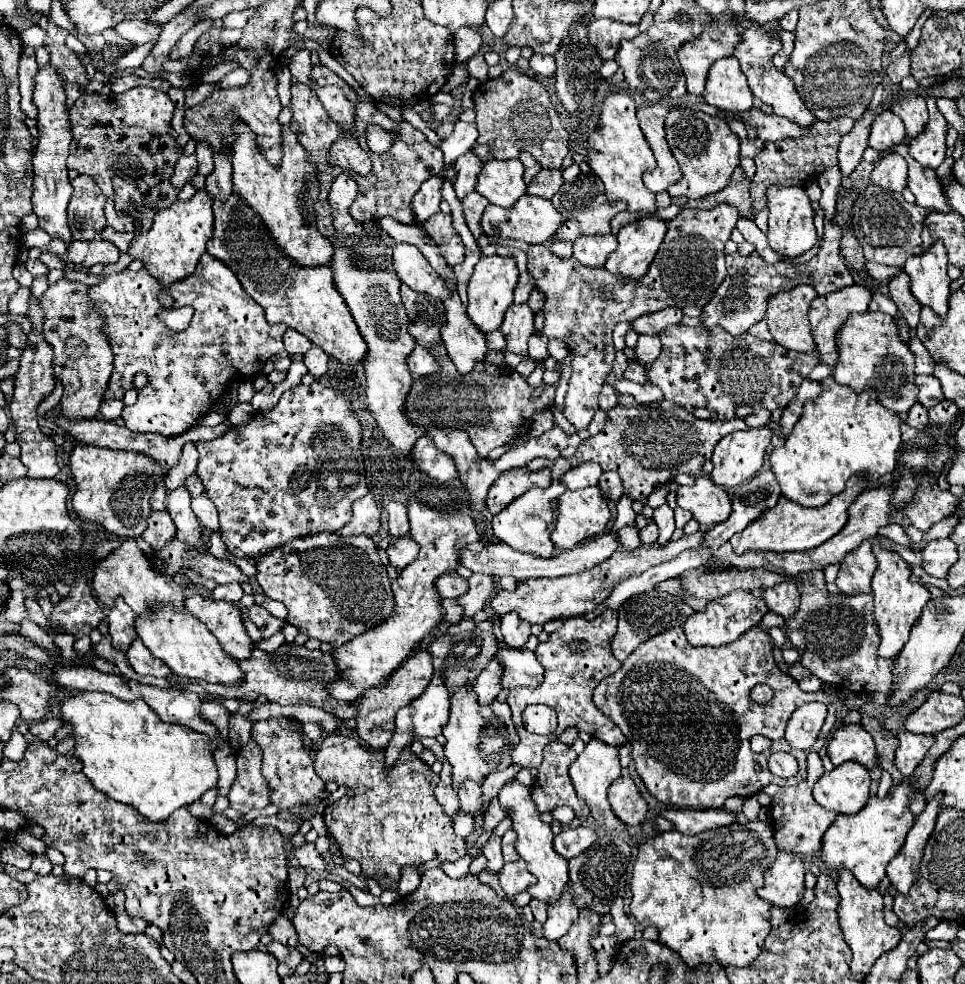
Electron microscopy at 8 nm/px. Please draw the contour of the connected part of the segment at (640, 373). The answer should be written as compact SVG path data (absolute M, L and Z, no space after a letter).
M629 361L629 365L627 365L627 371L625 371L625 375L623 375L625 379L629 379L629 381L635 381L635 383L645 383L647 381L647 375L645 375L645 369L639 365L639 363L635 363L635 361Z

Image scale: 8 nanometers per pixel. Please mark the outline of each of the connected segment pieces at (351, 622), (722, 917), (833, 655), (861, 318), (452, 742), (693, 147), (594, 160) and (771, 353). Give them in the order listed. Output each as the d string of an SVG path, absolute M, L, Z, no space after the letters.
M321 533L307 535L305 539L291 539L289 543L275 547L269 555L261 557L255 567L255 577L265 595L269 599L281 601L287 607L287 623L295 625L301 633L319 639L321 643L329 643L331 647L341 647L349 639L373 629L393 613L393 591L389 575L379 559L373 539L367 535L345 537L339 533Z
M739 815L739 821L729 827L711 829L691 837L675 829L657 833L639 847L631 879L631 915L643 927L657 927L659 941L679 953L689 967L699 967L703 963L747 967L759 955L765 937L771 931L771 905L763 903L755 889L761 887L763 875L775 857L777 847L771 825L759 819L747 819L745 815Z
M811 571L811 573L801 573L797 577L799 593L801 593L801 605L793 617L785 621L785 633L789 641L793 643L795 649L799 649L801 655L801 665L807 667L815 677L819 677L823 683L835 685L839 689L851 689L853 693L889 693L891 683L893 683L893 663L895 659L881 659L877 657L877 647L879 647L879 631L877 623L873 619L873 595L833 595L827 591L825 575L823 571Z
M881 311L851 315L837 331L837 353L839 353L839 363L833 369L833 377L839 385L845 385L853 391L863 391L863 387L873 387L879 393L879 403L895 413L907 413L913 407L917 395L917 387L913 385L915 357L911 349L901 341L893 317Z
M465 685L465 687L459 687L453 695L451 695L451 717L447 721L447 725L443 727L443 735L447 739L445 743L445 757L447 761L453 765L453 787L457 789L465 779L473 779L477 783L483 781L483 777L491 771L499 771L499 769L507 769L511 765L511 753L513 753L513 747L517 745L517 731L513 727L513 721L511 721L511 711L509 711L509 705L507 703L501 703L501 701L493 701L489 703L487 707L481 707L481 703L477 701L477 693L473 689L473 685Z
M673 109L665 119L665 131L673 157L679 161L683 171L683 177L677 181L677 185L671 185L667 189L669 195L703 199L721 191L729 183L731 173L739 165L739 137L723 119L711 117L701 111Z
M623 91L609 93L599 107L599 127L587 135L587 147L583 149L591 171L605 183L605 193L611 203L625 201L631 213L653 213L657 209L655 195L643 185L641 177L645 171L655 169L655 157L637 123L635 109L637 103L631 95Z
M665 327L661 331L661 355L657 361L651 363L649 369L649 381L657 387L661 387L667 401L673 401L681 405L685 411L695 415L697 419L737 419L745 417L759 409L785 409L789 399L797 393L797 387L803 383L803 379L815 369L819 363L817 351L813 353L797 353L781 347L775 341L761 341L749 333L743 335L729 335L721 327Z

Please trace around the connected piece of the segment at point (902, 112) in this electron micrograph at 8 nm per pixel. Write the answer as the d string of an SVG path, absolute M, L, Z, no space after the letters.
M923 97L901 99L901 101L893 103L891 111L901 117L909 137L915 137L915 135L919 135L925 129L925 123L927 123L927 105L925 105Z

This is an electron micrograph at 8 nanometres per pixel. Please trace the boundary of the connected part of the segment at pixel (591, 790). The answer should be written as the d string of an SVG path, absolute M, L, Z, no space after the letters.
M591 739L583 753L579 753L579 757L575 759L575 763L569 767L569 775L573 781L573 787L577 791L577 795L589 805L591 809L591 817L605 829L605 831L615 831L615 833L627 833L627 827L615 817L615 813L609 807L607 801L607 789L609 785L621 775L621 767L619 767L619 747L611 747L607 743L601 743L599 739Z

